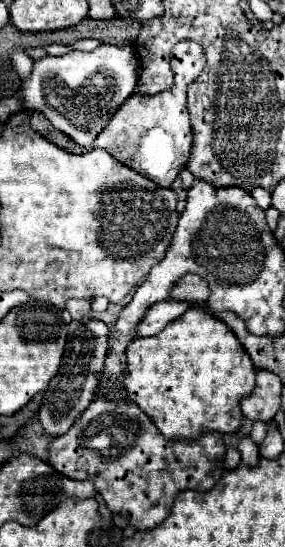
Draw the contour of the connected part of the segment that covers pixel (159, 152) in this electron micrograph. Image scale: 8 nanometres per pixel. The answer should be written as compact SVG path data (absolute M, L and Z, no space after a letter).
M179 42L171 50L171 68L174 84L171 90L145 96L131 94L125 104L109 120L107 128L93 142L95 148L107 150L115 160L133 168L141 176L147 176L163 188L171 188L177 174L187 166L193 144L191 116L187 110L187 86L201 74L205 66L205 52L195 42Z

